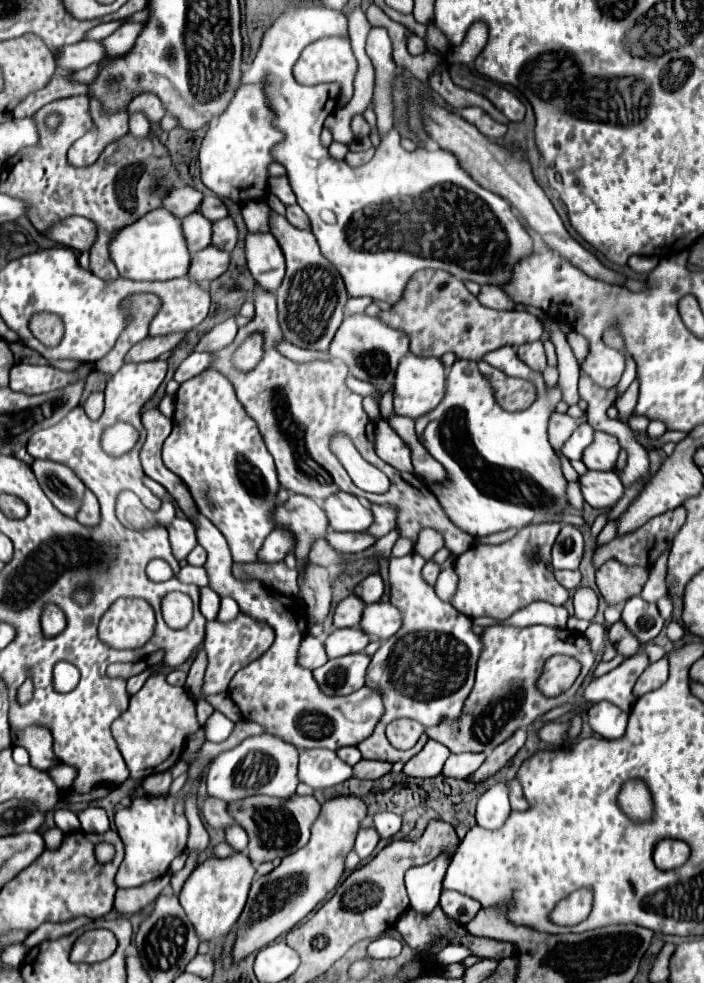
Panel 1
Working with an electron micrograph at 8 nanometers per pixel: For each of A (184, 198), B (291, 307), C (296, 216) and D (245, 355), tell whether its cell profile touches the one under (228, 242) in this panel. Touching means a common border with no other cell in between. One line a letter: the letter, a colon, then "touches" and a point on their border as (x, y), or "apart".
A: apart
B: apart
C: apart
D: apart

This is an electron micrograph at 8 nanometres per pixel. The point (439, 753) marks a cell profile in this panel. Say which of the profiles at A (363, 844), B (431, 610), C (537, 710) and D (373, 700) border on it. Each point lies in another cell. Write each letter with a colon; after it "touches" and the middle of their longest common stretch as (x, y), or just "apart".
A: apart
B: touches (418, 752)
C: touches (442, 743)
D: apart

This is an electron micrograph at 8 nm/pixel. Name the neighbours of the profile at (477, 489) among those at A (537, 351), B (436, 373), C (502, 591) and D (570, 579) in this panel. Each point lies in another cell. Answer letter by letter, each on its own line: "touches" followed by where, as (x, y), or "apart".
A: touches (526, 363)
B: touches (442, 398)
C: touches (526, 525)
D: apart

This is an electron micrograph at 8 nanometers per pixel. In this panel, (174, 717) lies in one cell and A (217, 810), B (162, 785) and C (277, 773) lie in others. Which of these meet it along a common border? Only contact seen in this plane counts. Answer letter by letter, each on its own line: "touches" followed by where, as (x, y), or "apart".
A: apart
B: touches (152, 774)
C: apart

